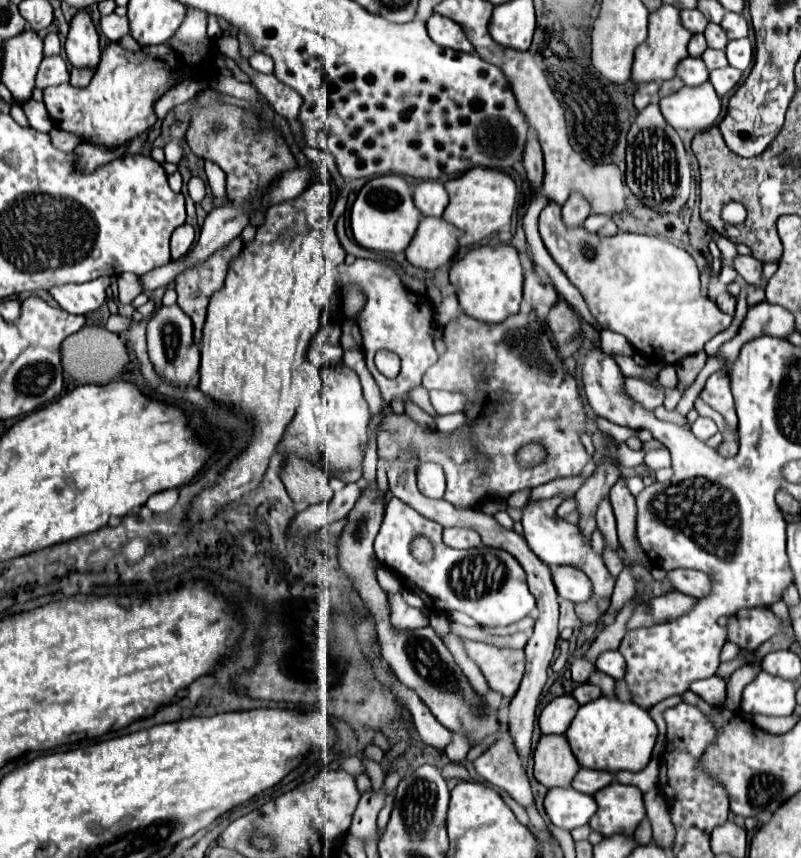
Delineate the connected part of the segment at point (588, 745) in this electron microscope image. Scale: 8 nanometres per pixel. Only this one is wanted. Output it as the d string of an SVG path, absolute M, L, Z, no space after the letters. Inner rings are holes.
M601 696L577 710L577 716L573 718L565 736L581 766L607 772L637 772L643 770L651 758L653 746L657 742L657 726L651 720L649 712L637 704Z

